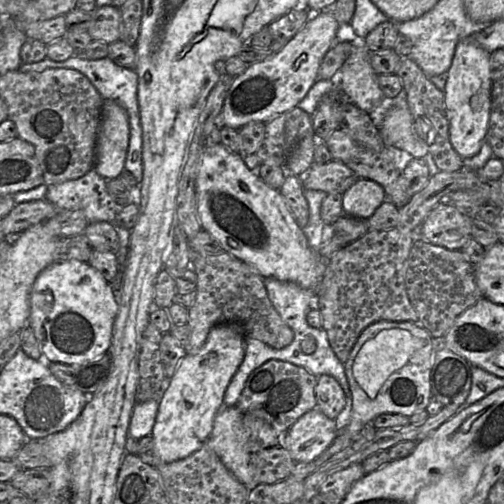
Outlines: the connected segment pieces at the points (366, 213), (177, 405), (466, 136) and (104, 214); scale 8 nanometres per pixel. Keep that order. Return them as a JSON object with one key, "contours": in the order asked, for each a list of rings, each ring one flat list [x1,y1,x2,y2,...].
{"contours":[[[359,178,342,196,343,214,361,220,368,220,386,200,383,187,366,178]],[[220,323,211,328,205,343,197,353,184,356,159,400,158,412,151,433,152,454,156,458,161,462,171,463,191,455,207,443,213,430,214,419,224,407,225,391,242,363,244,355,245,336,242,328,235,323]],[[472,40,460,41,447,71,443,90,449,137,453,149,462,158,471,158,485,141,491,108,490,54]],[[92,168,78,179,48,186,45,200,51,202,57,210,83,211,89,223,115,223,117,213,114,198,108,193,106,182]]]}

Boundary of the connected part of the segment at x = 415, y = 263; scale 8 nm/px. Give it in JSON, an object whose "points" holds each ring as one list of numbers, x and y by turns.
{"points":[[421,238,415,239,406,261,405,288,417,312,418,324,435,340,442,340,456,318,483,297,475,271,461,250,448,250]]}

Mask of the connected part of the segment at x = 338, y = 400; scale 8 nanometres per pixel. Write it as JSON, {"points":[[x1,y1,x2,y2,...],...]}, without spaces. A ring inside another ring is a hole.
{"points":[[330,375,317,377,315,385,317,409,330,419,336,419,346,404,345,393,338,381]]}

